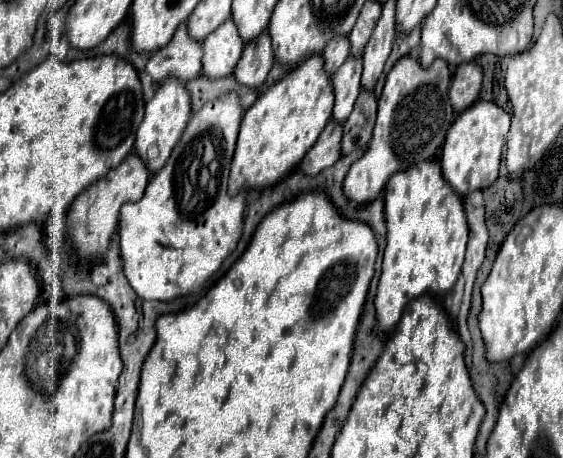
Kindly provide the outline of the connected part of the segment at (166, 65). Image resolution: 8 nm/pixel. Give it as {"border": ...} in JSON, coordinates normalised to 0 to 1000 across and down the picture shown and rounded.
{"border":[[[323,50],[306,90],[274,111],[259,138],[259,164],[284,181],[295,168],[316,168],[323,181],[352,168],[359,159],[359,94],[341,85],[334,55]]]}

